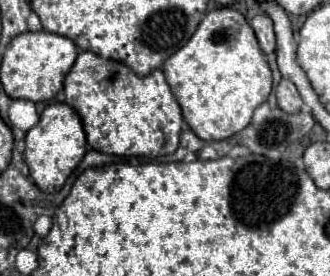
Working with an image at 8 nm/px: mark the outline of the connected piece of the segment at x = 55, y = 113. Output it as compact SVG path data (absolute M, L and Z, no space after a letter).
M52 102L40 114L40 122L26 133L24 158L30 168L30 178L42 192L58 192L72 170L80 164L86 154L86 134L80 116L60 102Z

